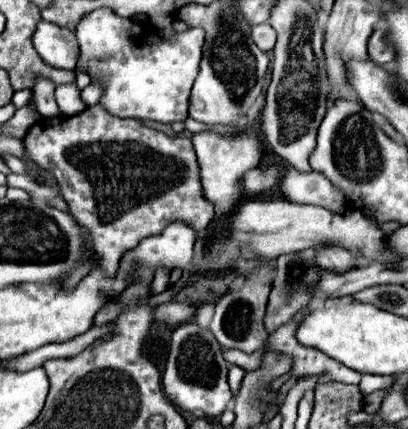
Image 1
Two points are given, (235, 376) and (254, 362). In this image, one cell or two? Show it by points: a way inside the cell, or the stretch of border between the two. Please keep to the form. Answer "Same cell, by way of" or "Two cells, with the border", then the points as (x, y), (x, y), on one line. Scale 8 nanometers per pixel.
Two cells, with the border (229, 366), (237, 365), (247, 372)

